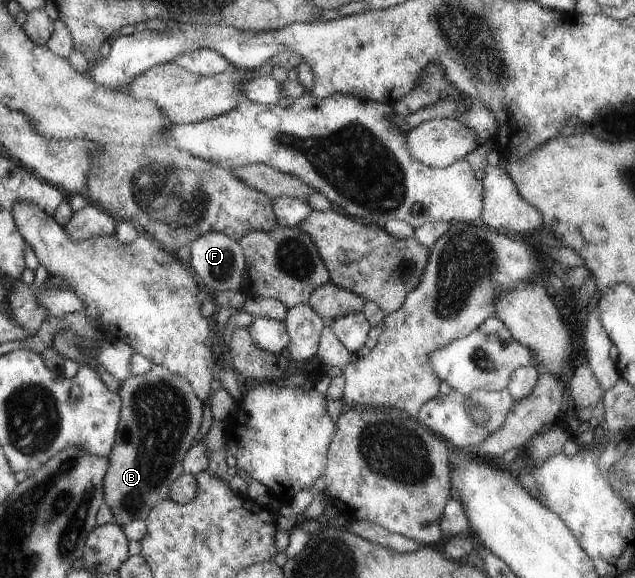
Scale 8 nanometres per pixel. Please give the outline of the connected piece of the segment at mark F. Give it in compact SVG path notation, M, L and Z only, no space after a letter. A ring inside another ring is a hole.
M209 231L197 237L188 249L190 249L190 261L187 266L202 289L210 294L238 290L245 273L245 259L238 243L223 233Z

